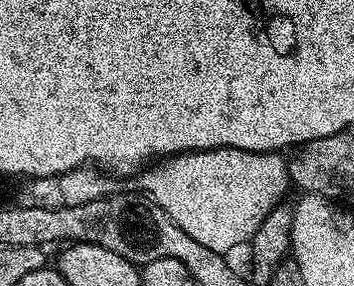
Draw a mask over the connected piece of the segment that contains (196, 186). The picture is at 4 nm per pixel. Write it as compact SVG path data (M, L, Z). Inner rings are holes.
M221 146L218 150L192 150L185 154L171 154L157 163L155 170L146 168L141 171L145 193L192 236L192 240L212 248L212 252L226 256L229 250L251 241L254 233L260 228L272 212L272 208L283 201L286 186L291 185L290 171L285 157L278 152L248 152Z

